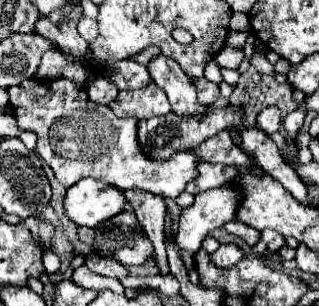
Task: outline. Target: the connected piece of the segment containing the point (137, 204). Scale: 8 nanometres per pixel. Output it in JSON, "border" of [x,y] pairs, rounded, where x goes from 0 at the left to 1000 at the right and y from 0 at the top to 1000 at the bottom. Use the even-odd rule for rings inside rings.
{"border":[[[439,618],[389,624],[395,650],[414,663],[420,696],[433,709],[433,729],[445,735],[458,775],[483,801],[483,853],[502,886],[502,899],[527,899],[527,846],[520,846],[520,807],[514,807],[514,703],[520,703],[520,670],[514,650]]]}

